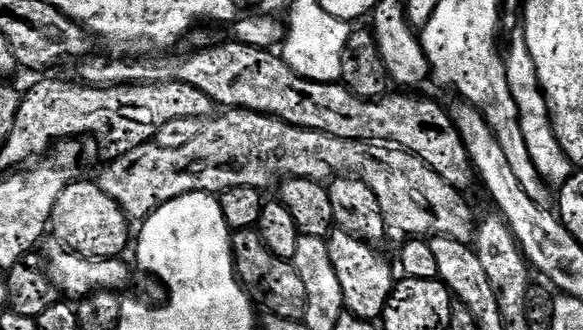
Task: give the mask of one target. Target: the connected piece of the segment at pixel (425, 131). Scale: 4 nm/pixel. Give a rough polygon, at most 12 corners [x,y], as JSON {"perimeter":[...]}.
{"perimeter":[[235,40],[187,58],[91,56],[87,86],[192,84],[333,138],[393,144],[466,192],[449,109],[414,92],[357,98]]}

